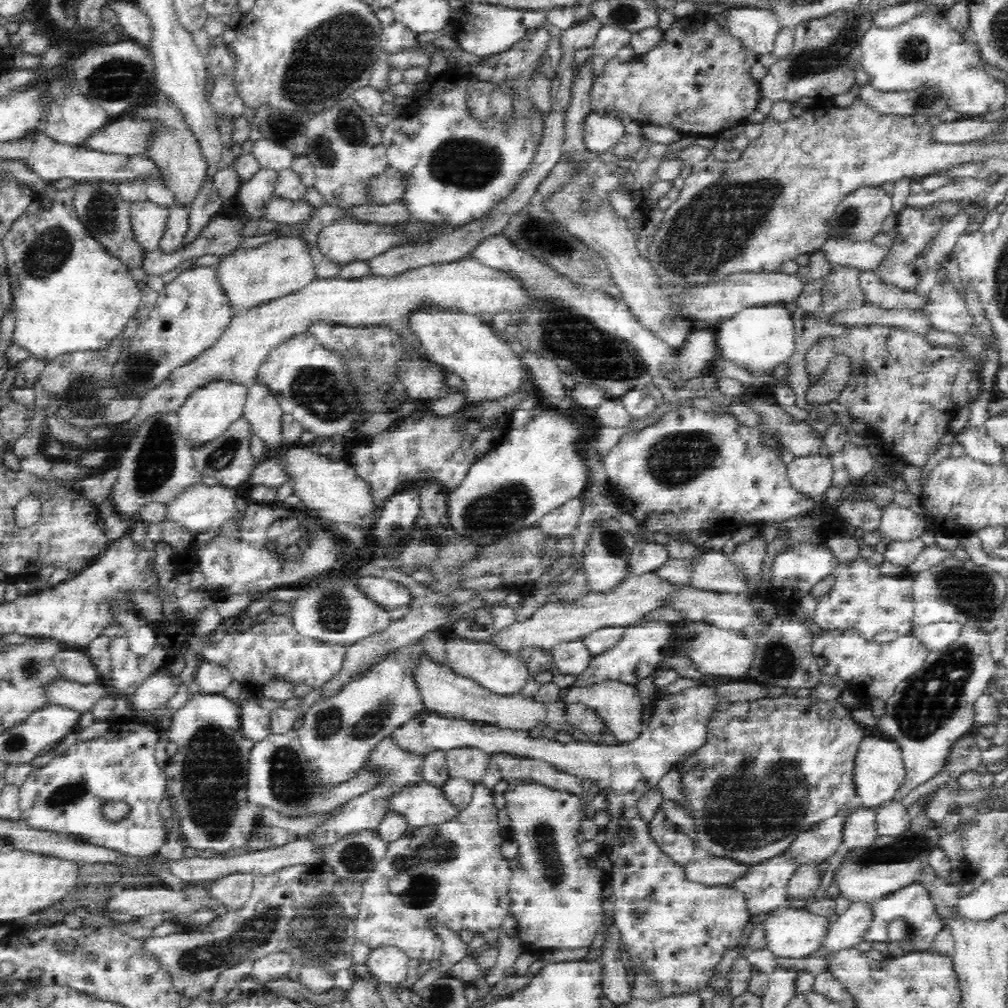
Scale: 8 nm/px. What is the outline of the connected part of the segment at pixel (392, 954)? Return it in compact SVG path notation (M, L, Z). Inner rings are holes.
M382 945L371 948L362 963L373 980L392 985L405 978L410 959L400 946Z

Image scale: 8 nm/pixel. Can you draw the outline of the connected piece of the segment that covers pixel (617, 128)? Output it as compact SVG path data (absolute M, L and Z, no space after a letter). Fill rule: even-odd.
M590 111L582 120L581 134L587 150L603 153L614 148L625 130L619 119L599 111Z

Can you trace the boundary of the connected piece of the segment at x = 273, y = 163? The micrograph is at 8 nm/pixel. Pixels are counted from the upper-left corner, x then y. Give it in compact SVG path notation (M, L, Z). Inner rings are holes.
M266 137L256 140L251 152L256 156L262 169L276 173L290 170L292 162L297 158L290 148Z

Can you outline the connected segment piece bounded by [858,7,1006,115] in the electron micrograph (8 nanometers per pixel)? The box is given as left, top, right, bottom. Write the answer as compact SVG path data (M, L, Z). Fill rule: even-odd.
M920 9L916 11L914 14L911 14L908 18L901 20L900 22L888 25L888 26L876 26L876 25L868 25L862 33L861 42L859 44L860 51L860 60L859 65L863 68L867 78L870 79L869 85L874 86L877 90L910 90L914 88L914 86L920 86L920 84L924 84L926 82L936 82L940 87L945 88L948 92L951 92L951 95L954 96L954 105L953 109L956 112L963 114L986 114L991 113L1006 106L1006 96L1005 89L1002 87L1002 82L995 81L992 77L989 77L988 74L985 74L985 70L980 70L980 66L978 66L978 55L974 52L974 48L970 45L969 41L964 41L964 36L962 36L962 32L956 28L956 26L952 26L950 22L945 21L944 16L946 16L946 10L940 9Z

